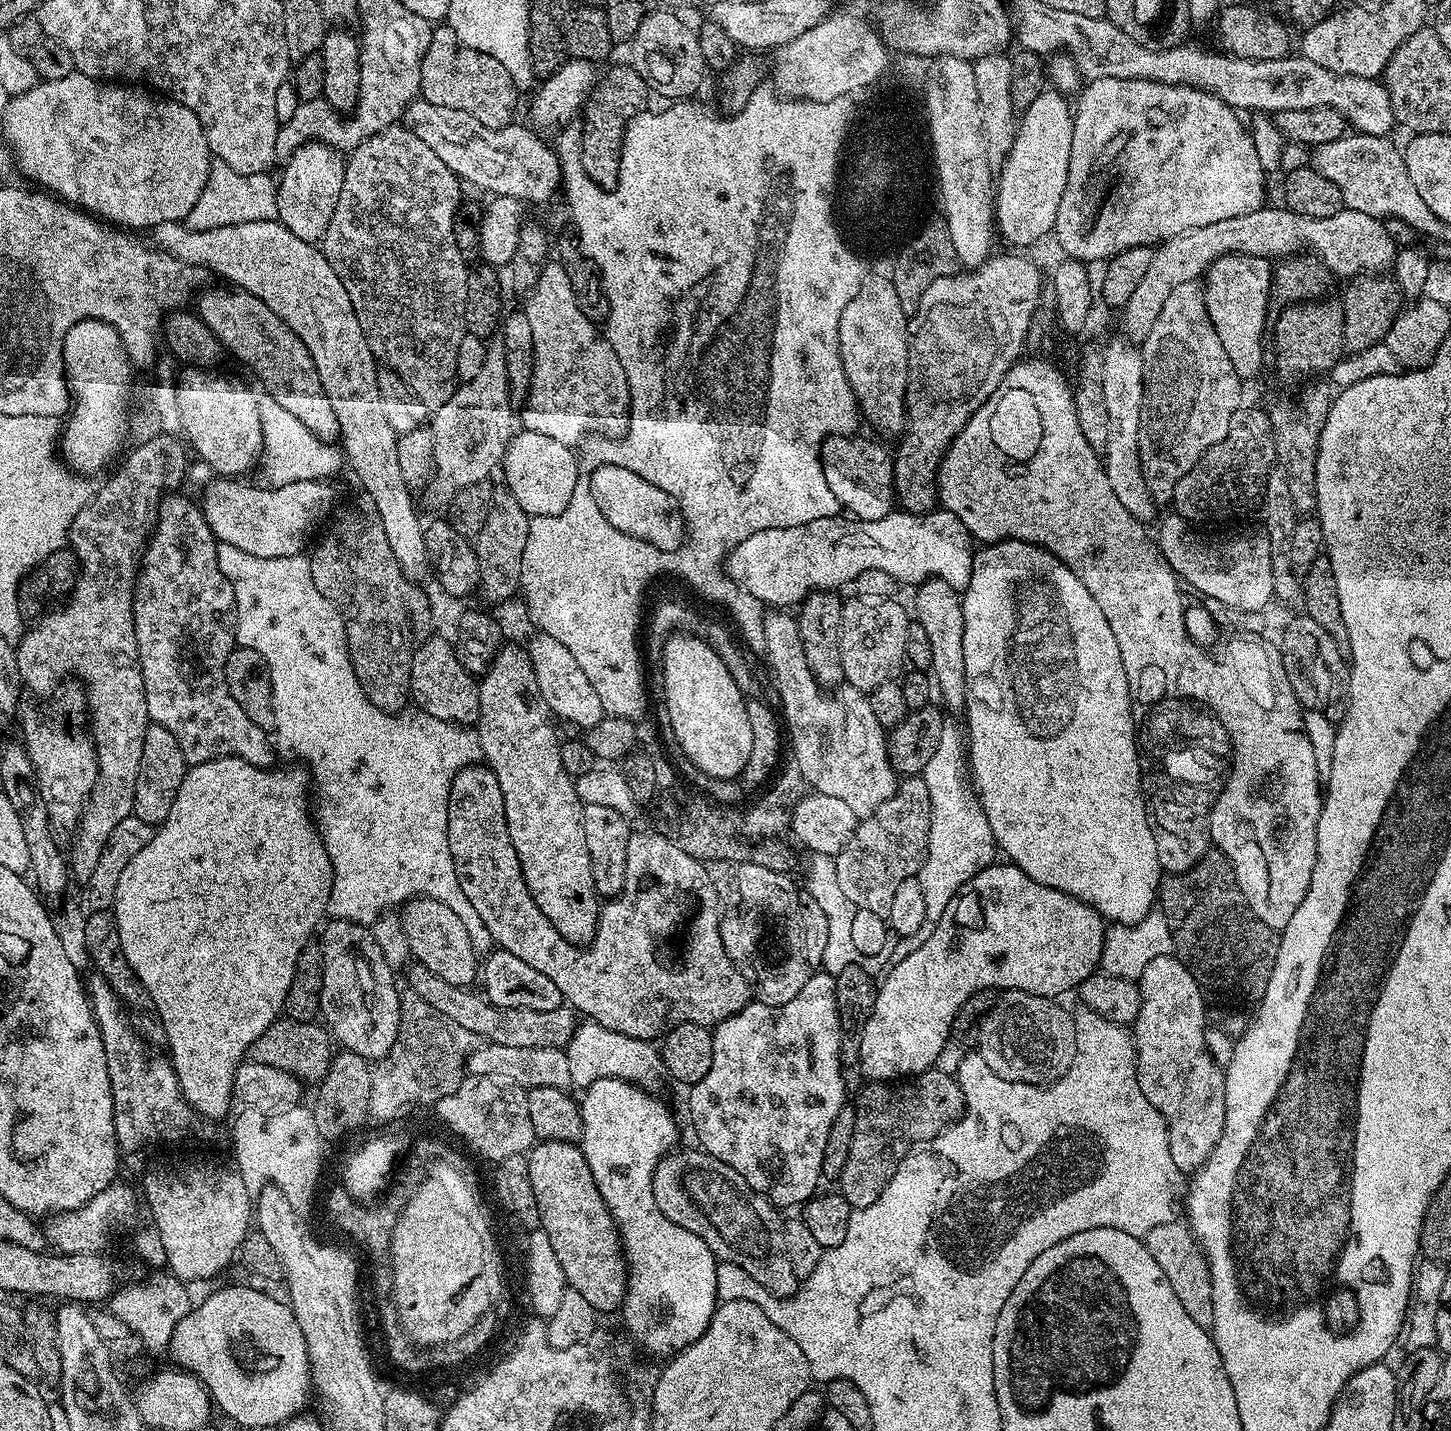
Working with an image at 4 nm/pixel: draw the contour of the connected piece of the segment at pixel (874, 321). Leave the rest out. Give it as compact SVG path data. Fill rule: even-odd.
M872 276L861 283L858 294L850 298L838 322L838 346L842 370L856 396L863 419L893 438L904 431L908 408L904 405L908 381L909 316L898 302L894 282L887 276Z

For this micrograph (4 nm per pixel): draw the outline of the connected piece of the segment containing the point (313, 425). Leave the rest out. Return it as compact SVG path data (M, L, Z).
M232 286L220 287L224 288L208 288L200 297L199 295L195 297L195 300L197 299L194 305L196 315L202 322L206 322L206 326L220 339L221 344L231 355L233 352L242 363L248 364L249 370L260 379L261 386L268 391L266 393L270 399L278 402L283 409L290 410L290 413L294 414L294 417L298 418L318 439L335 441L340 434L338 418L335 417L330 398L324 393L322 382L318 378L318 370L302 338L298 338L298 334L294 334L294 330L290 330L290 326L286 326L286 322L282 322L282 318L278 318L278 314L274 314L274 310L266 306L266 302L262 302L262 298Z

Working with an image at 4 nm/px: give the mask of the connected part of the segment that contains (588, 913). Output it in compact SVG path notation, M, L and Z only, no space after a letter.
M511 642L505 643L501 647L500 652L493 658L488 671L483 673L480 685L480 714L476 717L474 731L478 742L480 743L480 754L483 763L498 778L498 786L502 790L502 802L504 803L504 813L506 814L506 822L508 823L508 833L510 834L510 842L514 846L514 850L518 854L518 862L522 866L522 874L526 878L526 886L530 890L530 894L534 898L534 902L538 902L538 910L542 910L542 914L546 914L546 918L550 918L550 922L554 926L554 930L558 930L558 934L562 934L564 938L571 944L579 944L587 946L592 943L596 936L596 923L600 917L601 901L596 894L596 883L594 882L594 870L590 862L590 850L586 846L586 829L582 826L582 814L584 813L584 805L580 803L578 794L576 793L576 782L572 775L566 770L566 766L562 766L562 754L560 753L561 737L556 737L556 728L554 717L548 711L546 702L540 696L538 690L538 682L534 678L534 670L532 663L528 657L527 647Z

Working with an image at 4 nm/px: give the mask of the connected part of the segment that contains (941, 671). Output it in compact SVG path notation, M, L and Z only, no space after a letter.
M937 576L924 581L915 589L916 597L910 603L915 620L926 629L930 637L930 669L935 691L948 703L949 713L959 713L966 698L966 677L964 676L964 659L962 658L962 608L961 593L950 582L942 582Z

